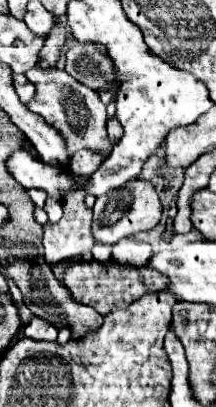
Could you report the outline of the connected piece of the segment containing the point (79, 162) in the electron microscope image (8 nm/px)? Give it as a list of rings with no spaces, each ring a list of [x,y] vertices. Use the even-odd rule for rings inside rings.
[[[83,148],[81,152],[77,152],[77,156],[73,156],[73,158],[75,160],[71,164],[71,172],[85,174],[85,176],[93,174],[99,168],[99,164],[105,160],[105,156],[101,156],[99,152],[89,152],[87,148]]]

